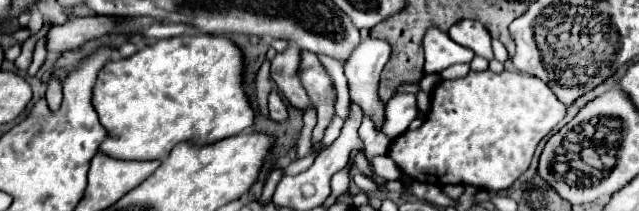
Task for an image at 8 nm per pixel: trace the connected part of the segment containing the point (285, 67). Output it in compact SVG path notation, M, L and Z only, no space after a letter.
M291 46L283 54L277 54L271 60L271 78L293 106L307 108L309 96L305 94L305 90L303 90L303 86L299 84L299 78L297 78L299 52L301 52L299 48Z

